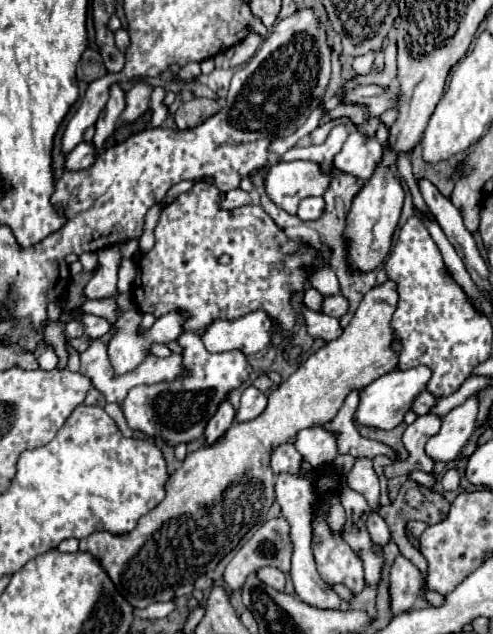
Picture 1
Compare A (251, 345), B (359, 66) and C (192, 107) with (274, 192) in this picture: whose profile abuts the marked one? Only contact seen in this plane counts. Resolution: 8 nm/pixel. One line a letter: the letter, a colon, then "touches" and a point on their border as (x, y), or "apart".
A: apart
B: apart
C: apart

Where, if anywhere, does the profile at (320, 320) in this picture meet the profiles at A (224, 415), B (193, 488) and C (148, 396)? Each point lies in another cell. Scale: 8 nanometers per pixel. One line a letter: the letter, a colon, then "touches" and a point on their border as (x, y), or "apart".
A: apart
B: touches (337, 336)
C: apart

